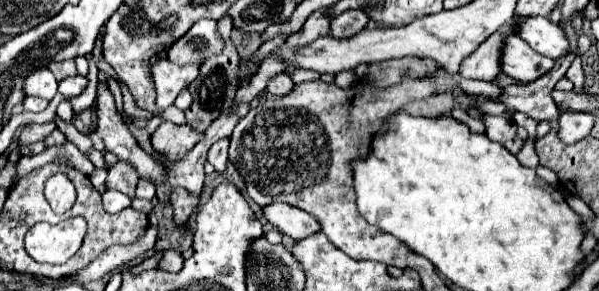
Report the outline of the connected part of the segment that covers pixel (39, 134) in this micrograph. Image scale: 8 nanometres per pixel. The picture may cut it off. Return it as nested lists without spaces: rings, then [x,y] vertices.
[[[55,123],[27,125],[27,127],[23,127],[23,131],[21,131],[21,135],[19,135],[19,145],[33,145],[33,143],[45,139],[53,129],[55,129]]]

